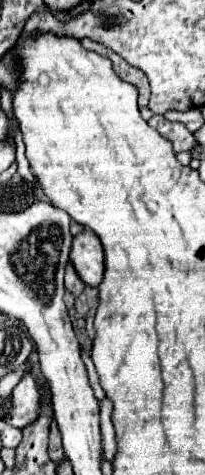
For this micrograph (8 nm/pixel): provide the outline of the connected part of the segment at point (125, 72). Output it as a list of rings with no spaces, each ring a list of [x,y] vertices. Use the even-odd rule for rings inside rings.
[[[89,40],[89,50],[97,52],[97,54],[101,54],[101,56],[105,56],[105,58],[109,58],[109,60],[113,62],[115,74],[117,74],[121,80],[125,80],[125,82],[137,86],[137,90],[139,90],[139,106],[141,106],[141,108],[147,106],[149,94],[151,94],[151,90],[149,90],[149,80],[147,80],[145,74],[141,74],[139,68],[129,66],[119,54],[115,54],[113,50],[109,50],[109,48],[105,48],[105,46],[93,42],[93,40]]]

